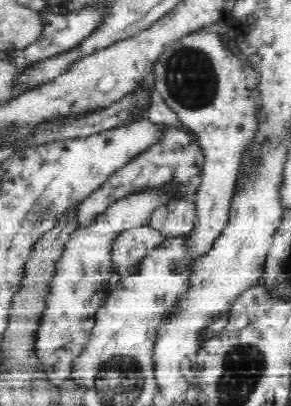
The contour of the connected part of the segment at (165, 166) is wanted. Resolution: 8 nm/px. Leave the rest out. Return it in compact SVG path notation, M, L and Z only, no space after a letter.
M166 127L165 139L155 144L149 151L142 152L130 163L125 164L114 175L111 175L102 188L89 196L87 200L78 206L75 212L75 230L85 228L95 222L111 204L126 199L141 192L156 192L156 196L164 196L164 199L183 200L194 199L202 187L203 167L205 157L201 147L195 139L183 130Z

